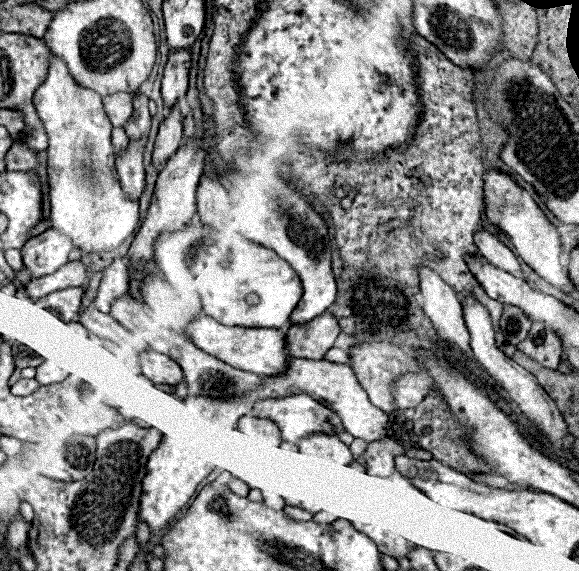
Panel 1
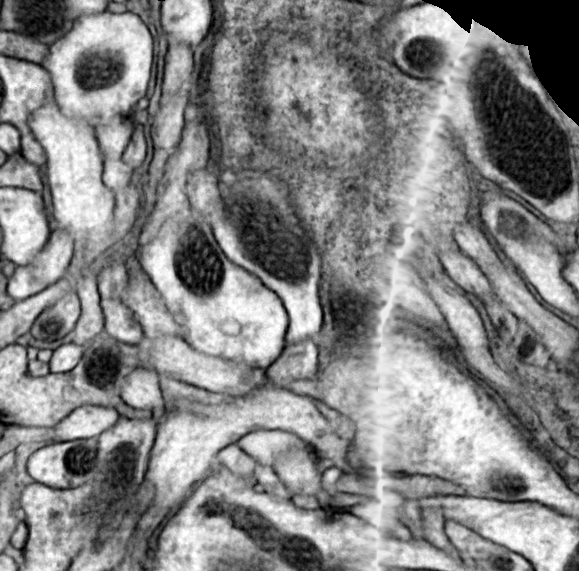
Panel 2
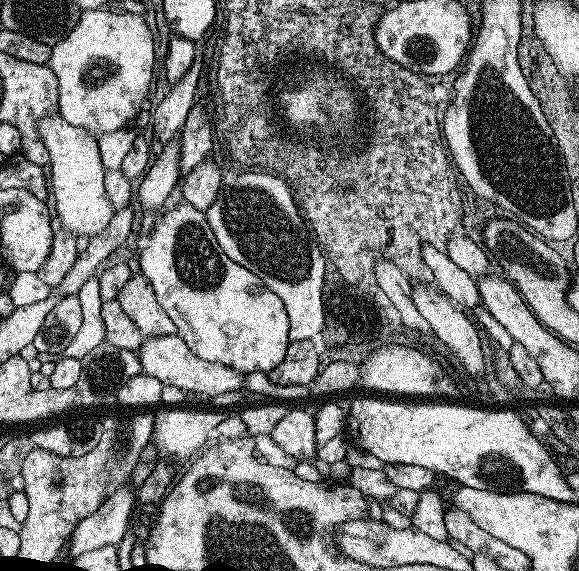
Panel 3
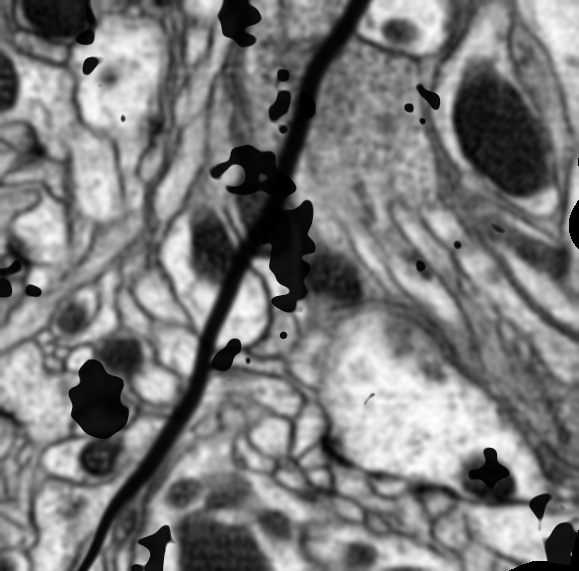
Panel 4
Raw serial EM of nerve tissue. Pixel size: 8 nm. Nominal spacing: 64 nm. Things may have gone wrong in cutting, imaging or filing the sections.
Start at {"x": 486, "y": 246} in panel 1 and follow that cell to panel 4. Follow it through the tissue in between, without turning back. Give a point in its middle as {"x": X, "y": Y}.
{"x": 440, "y": 220}

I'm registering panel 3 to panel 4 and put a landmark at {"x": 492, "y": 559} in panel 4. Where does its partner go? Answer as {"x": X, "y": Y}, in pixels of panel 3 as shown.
{"x": 502, "y": 550}

